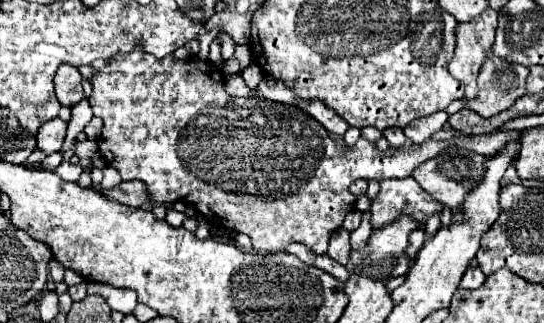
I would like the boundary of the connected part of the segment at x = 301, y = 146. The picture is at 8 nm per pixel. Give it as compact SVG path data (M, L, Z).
M139 49L109 59L105 69L95 71L91 85L93 95L89 97L89 105L93 115L103 119L99 155L121 173L123 181L139 179L147 183L147 191L157 203L173 203L177 199L193 203L211 225L249 235L255 251L265 255L285 251L289 243L303 243L313 253L325 255L331 235L343 225L345 215L355 209L355 195L349 191L355 179L383 181L409 177L425 159L433 159L433 155L439 155L445 147L465 147L493 157L497 151L503 151L509 141L521 137L521 131L493 131L485 135L461 135L449 141L427 139L419 145L405 143L399 149L389 147L387 151L379 151L365 139L347 147L345 143L331 141L319 121L293 105L261 97L227 95L221 71L207 59L189 57L189 61L173 61L169 55L155 59Z

